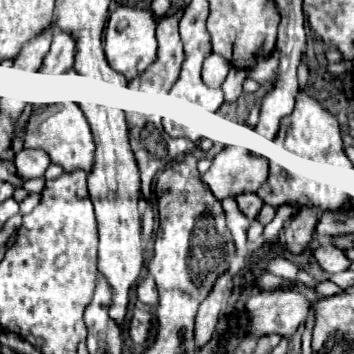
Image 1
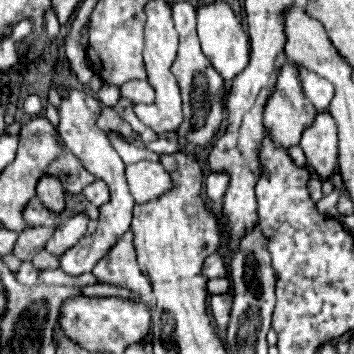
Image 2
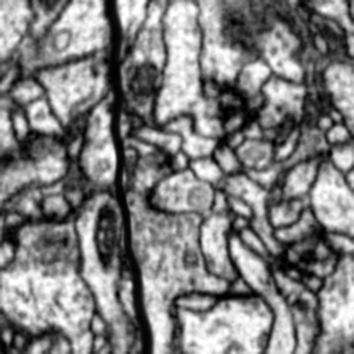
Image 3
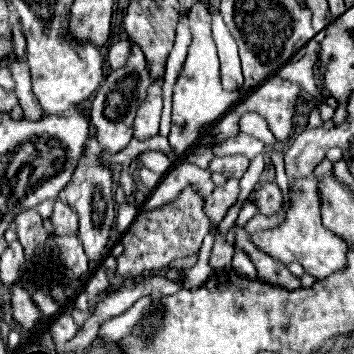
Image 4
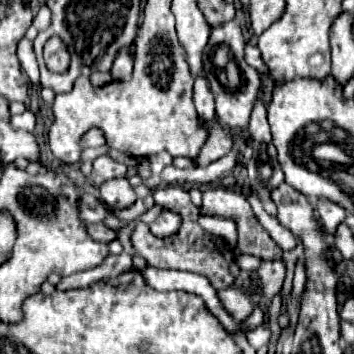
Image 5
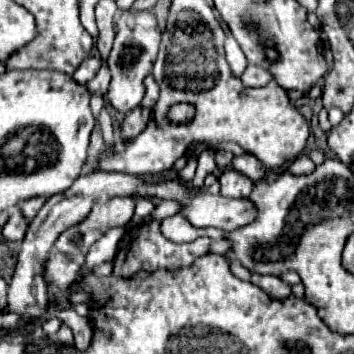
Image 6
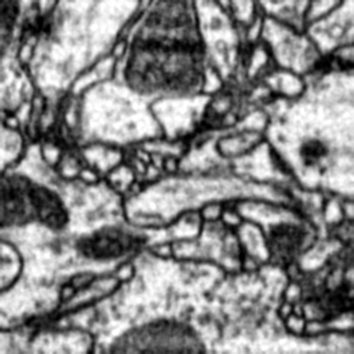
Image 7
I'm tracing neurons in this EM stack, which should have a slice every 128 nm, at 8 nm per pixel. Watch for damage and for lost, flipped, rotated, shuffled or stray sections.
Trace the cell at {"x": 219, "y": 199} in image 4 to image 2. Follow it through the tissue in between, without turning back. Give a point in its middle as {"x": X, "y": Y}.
{"x": 118, "y": 268}

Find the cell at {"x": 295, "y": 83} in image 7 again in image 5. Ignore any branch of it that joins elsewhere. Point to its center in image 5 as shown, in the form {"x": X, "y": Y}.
{"x": 251, "y": 55}

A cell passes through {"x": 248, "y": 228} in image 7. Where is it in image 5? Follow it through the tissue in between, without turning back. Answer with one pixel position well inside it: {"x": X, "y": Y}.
{"x": 247, "y": 262}

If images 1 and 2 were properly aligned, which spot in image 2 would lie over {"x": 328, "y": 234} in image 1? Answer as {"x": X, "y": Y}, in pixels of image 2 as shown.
{"x": 21, "y": 218}

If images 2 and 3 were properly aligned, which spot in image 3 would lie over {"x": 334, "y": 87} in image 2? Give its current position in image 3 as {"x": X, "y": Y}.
{"x": 29, "y": 86}

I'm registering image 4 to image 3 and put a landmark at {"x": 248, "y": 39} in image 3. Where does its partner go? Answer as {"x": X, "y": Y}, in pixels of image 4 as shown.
{"x": 265, "y": 47}

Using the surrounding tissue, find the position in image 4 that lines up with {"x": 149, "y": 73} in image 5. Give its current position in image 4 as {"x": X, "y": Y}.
{"x": 213, "y": 83}

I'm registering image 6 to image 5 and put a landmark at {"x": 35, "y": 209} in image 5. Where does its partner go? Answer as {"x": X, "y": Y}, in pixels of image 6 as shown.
{"x": 318, "y": 209}

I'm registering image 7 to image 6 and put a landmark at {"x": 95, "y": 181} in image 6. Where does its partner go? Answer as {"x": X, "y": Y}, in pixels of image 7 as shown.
{"x": 258, "y": 181}

